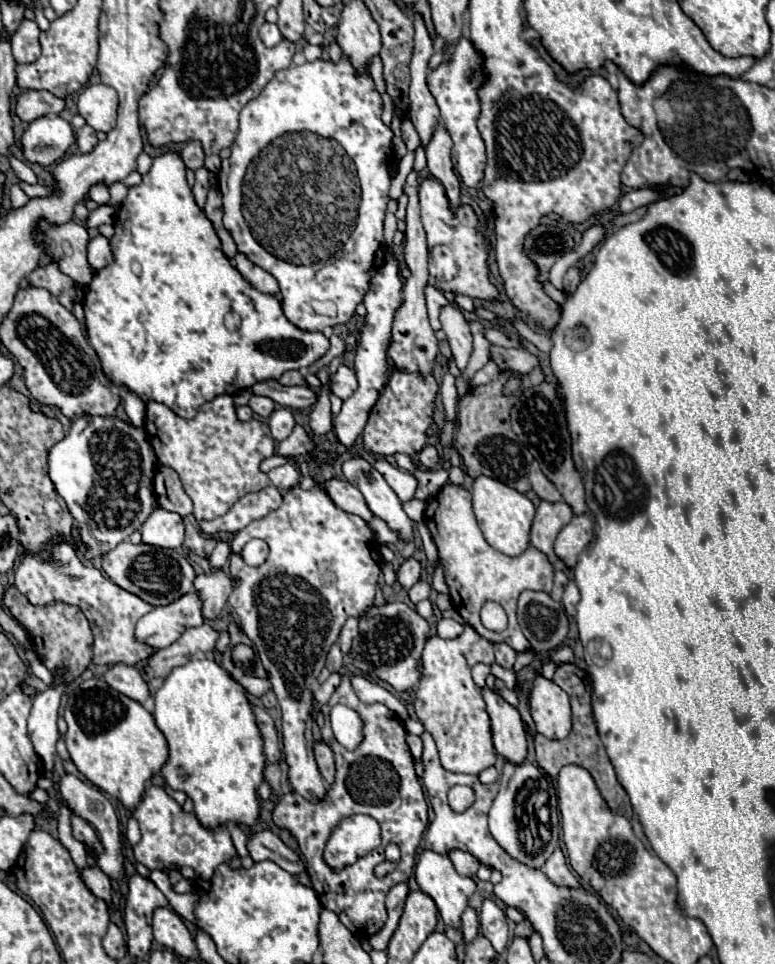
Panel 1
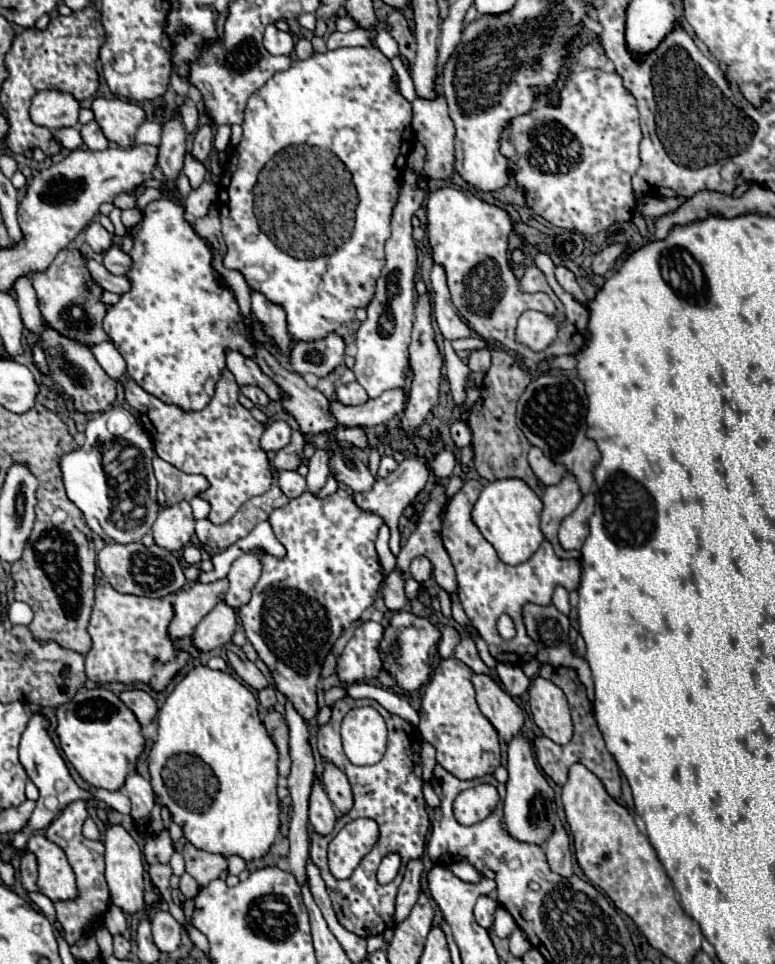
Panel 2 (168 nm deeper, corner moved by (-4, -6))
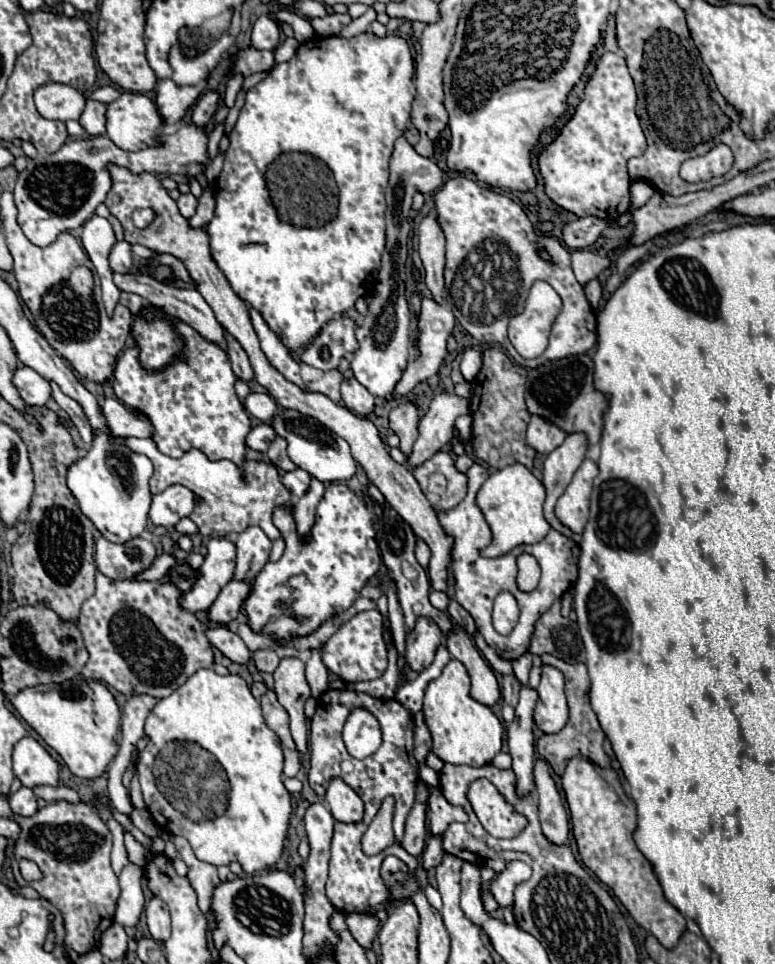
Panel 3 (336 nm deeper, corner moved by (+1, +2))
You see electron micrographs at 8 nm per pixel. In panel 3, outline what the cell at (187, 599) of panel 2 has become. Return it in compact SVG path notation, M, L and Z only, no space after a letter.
M212 538L206 548L208 554L200 568L200 578L190 592L182 594L182 606L190 612L208 610L222 586L234 578L234 542L230 538Z

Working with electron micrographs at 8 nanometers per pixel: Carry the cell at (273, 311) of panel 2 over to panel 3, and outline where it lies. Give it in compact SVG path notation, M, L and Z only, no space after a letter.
M250 308L250 318L252 318L252 326L258 334L258 340L260 340L260 346L262 346L262 352L266 354L268 362L288 380L288 382L294 382L300 390L308 390L306 384L302 382L300 378L300 366L288 356L288 348L280 342L280 338L268 328L268 324L264 322L262 314L258 314L258 310Z

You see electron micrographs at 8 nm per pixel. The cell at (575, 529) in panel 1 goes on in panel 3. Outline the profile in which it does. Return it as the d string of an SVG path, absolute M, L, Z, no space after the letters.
M584 458L582 466L576 470L572 482L568 484L566 492L560 496L556 504L556 516L572 530L582 534L588 512L590 512L590 494L592 494L592 480L598 476L598 466L594 460Z

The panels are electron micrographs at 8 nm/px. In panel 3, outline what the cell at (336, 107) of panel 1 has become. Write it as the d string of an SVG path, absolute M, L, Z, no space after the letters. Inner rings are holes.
M364 32L354 38L328 36L328 38L320 38L320 40L314 38L312 42L306 42L304 46L298 48L294 60L274 66L268 78L256 84L254 88L250 88L246 94L246 104L240 110L238 122L230 132L230 148L226 152L224 168L216 182L216 210L212 222L208 224L210 250L212 250L212 258L228 278L234 292L264 316L270 330L274 330L274 334L278 334L278 338L282 338L282 342L286 342L286 348L290 350L306 348L334 314L346 312L348 308L354 306L354 302L360 296L370 294L370 290L374 288L374 268L380 268L380 250L384 250L386 244L386 224L384 224L386 202L382 198L382 190L386 190L388 160L392 154L394 140L400 134L404 134L410 122L410 104L416 94L412 76L414 76L414 62L412 62L410 46L404 38L394 34L386 34L384 38L378 38L372 32ZM328 164L340 164L342 194L336 186L334 174L328 168Z

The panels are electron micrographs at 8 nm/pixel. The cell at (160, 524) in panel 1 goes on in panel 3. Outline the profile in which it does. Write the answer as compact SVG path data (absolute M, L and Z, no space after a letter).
M174 484L162 490L160 494L152 496L152 508L150 508L150 520L156 526L172 528L178 524L180 518L190 516L194 510L194 492L186 486Z

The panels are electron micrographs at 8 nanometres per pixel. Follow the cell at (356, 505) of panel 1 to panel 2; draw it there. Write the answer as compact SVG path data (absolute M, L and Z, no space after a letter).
M411 458L403 460L395 472L391 472L387 478L379 478L379 482L373 486L371 492L365 494L353 494L355 504L359 510L367 510L371 514L379 514L383 522L391 530L391 552L397 556L399 554L399 518L403 516L403 510L415 500L415 496L425 488L429 480L429 468L423 458Z

